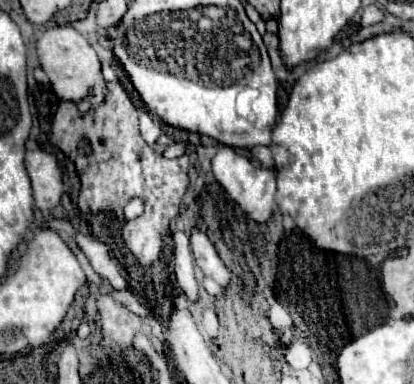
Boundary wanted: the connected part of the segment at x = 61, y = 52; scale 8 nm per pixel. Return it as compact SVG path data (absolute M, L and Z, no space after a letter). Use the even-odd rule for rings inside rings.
M52 26L44 30L42 38L36 42L36 50L38 50L42 70L48 74L50 84L60 100L80 102L82 98L86 98L88 90L94 88L92 106L98 106L102 102L106 94L106 88L104 88L106 80L100 74L100 60L84 34L80 34L72 26Z

